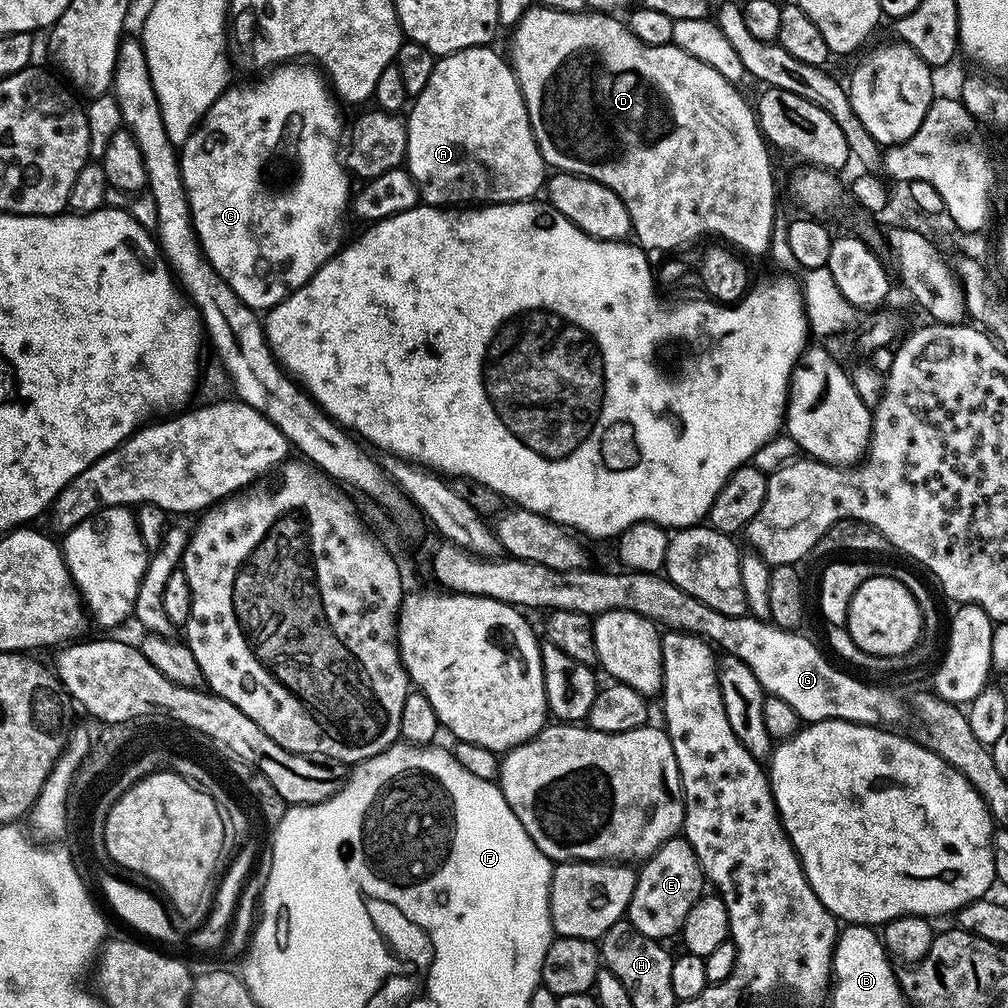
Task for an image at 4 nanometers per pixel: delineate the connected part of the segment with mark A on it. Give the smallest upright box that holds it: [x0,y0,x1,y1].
[406,46,546,206]

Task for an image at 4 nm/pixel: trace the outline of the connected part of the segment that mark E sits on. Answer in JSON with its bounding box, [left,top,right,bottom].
[627,835,706,941]

